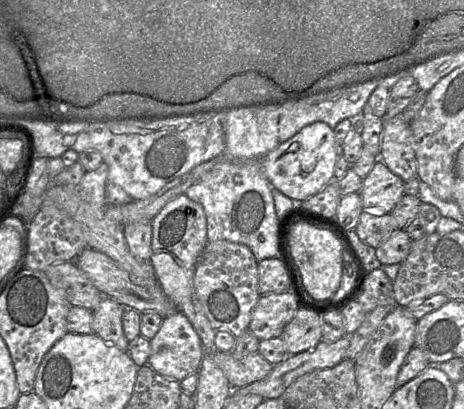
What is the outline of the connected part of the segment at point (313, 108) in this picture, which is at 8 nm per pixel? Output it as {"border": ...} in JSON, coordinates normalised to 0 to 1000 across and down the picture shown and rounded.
{"border":[[[797,196],[782,203],[754,208],[696,227],[688,227],[644,244],[623,244],[612,249],[601,269],[599,293],[599,342],[610,350],[629,337],[653,311],[679,298],[696,298],[716,315],[741,291],[767,291],[782,276],[793,240],[819,196]]]}

